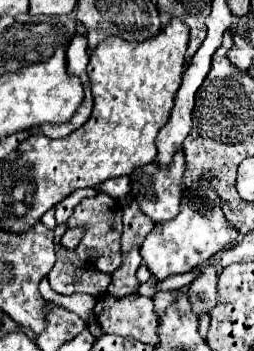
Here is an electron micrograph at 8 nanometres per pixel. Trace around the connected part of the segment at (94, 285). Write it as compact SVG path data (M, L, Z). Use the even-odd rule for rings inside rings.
M59 224L54 229L55 254L57 262L53 270L49 272L49 284L55 292L59 294L75 294L75 292L85 292L91 296L101 296L111 280L111 274L93 270L91 264L85 264L79 260L79 256L73 250L65 250L59 240L67 226Z

